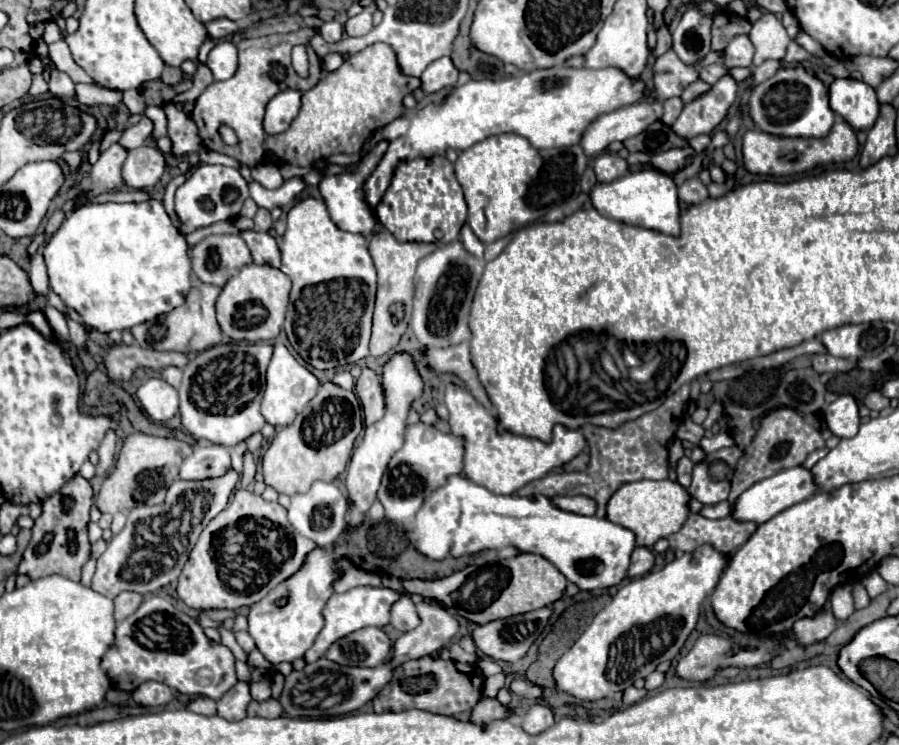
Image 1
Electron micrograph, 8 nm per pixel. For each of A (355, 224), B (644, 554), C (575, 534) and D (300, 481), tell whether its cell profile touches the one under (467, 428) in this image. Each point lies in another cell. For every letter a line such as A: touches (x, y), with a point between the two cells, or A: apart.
A: apart
B: apart
C: touches (487, 488)
D: apart

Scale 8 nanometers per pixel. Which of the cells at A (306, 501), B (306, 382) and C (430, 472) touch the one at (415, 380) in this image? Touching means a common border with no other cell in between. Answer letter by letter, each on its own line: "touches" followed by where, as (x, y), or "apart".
A: touches (347, 511)
B: apart
C: touches (387, 464)

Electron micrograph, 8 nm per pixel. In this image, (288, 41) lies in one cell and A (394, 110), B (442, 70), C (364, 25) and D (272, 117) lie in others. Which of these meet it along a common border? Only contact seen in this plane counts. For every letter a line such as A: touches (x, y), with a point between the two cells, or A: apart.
A: touches (263, 143)
B: apart
C: apart
D: touches (267, 104)

